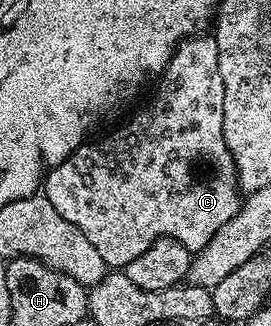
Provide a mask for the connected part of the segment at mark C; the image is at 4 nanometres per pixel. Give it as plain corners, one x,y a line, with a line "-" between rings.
198,33
191,39
184,39
175,49
169,64
165,66
165,72
156,80
156,87
157,92
150,97
149,104
130,123
123,124
118,131
111,132
106,139
101,139
98,143
82,143
79,149
75,149
75,153
71,153
71,157
50,167
43,180
45,199
55,205
59,217
71,221
71,225
75,225
79,233
83,233
83,237
87,237
87,241
95,245
99,257
103,257
106,268
109,269
124,269
128,263
135,261
135,257
139,257
139,253
143,253
143,249
147,249
147,245
151,245
163,235
170,235
191,253
202,251
211,241
213,234
223,225
227,225
227,221
231,221
235,213
239,213
243,202
242,192
237,186
237,166
223,137
223,77
219,77
219,49
216,38
209,33

